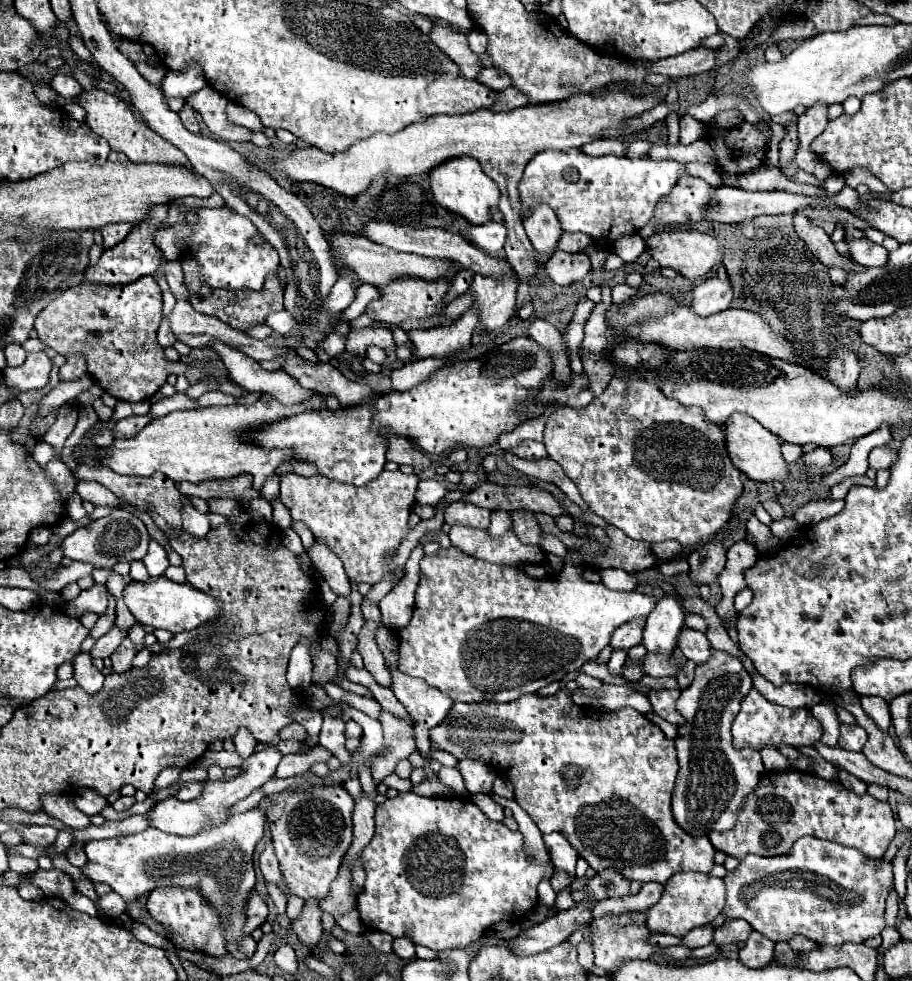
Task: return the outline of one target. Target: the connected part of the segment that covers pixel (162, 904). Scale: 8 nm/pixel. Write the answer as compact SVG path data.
M158 887L150 891L146 901L148 913L166 927L172 927L174 935L172 941L180 949L188 951L206 951L212 957L226 955L226 939L224 931L220 927L218 915L212 911L212 907L206 903L206 899L200 895L198 889L182 889L182 887Z

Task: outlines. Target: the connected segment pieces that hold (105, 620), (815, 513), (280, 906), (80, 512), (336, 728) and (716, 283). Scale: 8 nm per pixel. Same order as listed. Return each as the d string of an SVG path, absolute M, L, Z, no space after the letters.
M108 592L108 611L96 621L96 625L94 625L94 629L90 631L90 635L94 637L94 639L100 639L102 635L106 635L112 627L114 627L114 611L116 611L116 599L112 596L111 593Z
M844 500L811 501L799 508L793 517L802 526L815 525L822 519L838 514L844 506Z
M266 883L266 889L268 889L268 895L270 895L270 899L274 901L274 905L276 905L276 909L280 911L280 913L286 913L286 895L280 891L280 887L276 887L274 883Z
M76 491L72 493L66 505L68 505L68 515L70 515L72 519L76 519L76 521L87 515L87 512L83 508L83 501Z
M324 715L324 725L320 731L320 745L326 747L330 753L334 753L334 757L342 763L348 763L348 759L352 759L350 751L346 751L344 747L344 721L342 717L332 717L332 715Z
M710 277L692 291L688 307L696 315L708 317L708 315L728 309L730 301L732 301L732 283L720 281L718 277Z

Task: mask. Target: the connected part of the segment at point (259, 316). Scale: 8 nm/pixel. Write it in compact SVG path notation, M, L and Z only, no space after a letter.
M182 259L180 263L182 263L182 271L184 271L184 283L190 293L188 301L202 315L214 315L234 329L248 331L256 325L262 325L266 315L270 315L270 311L284 309L284 303L282 303L284 285L278 275L268 275L268 279L264 281L264 287L260 291L212 291L212 287L208 287L204 283L204 279L200 279L200 271L196 271L196 263L192 263L192 259Z

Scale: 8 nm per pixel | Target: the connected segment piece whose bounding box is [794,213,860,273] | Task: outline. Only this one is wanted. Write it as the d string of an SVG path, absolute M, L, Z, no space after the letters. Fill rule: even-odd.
M794 215L794 223L796 223L796 233L800 235L800 239L808 245L808 249L818 257L820 263L824 263L826 267L842 267L846 273L852 271L852 267L860 267L858 263L854 263L848 257L842 257L836 249L834 243L830 241L830 237L816 225L812 225L806 217L802 215Z

